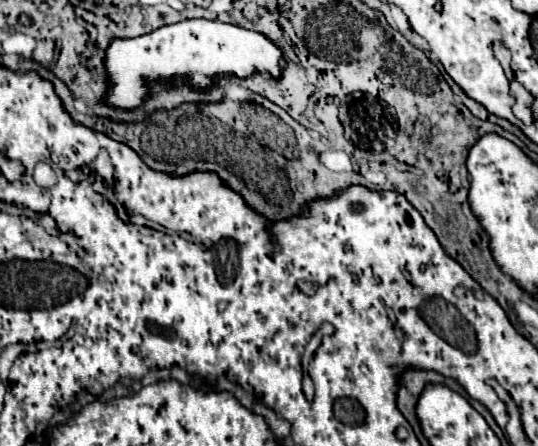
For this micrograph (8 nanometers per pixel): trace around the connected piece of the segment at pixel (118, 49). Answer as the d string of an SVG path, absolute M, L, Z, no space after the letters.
M182 20L144 36L114 38L104 52L106 92L100 102L112 108L136 110L150 100L154 82L172 88L186 84L198 92L208 92L214 80L224 74L250 78L254 72L266 72L278 80L282 62L282 50L260 32L214 20Z

